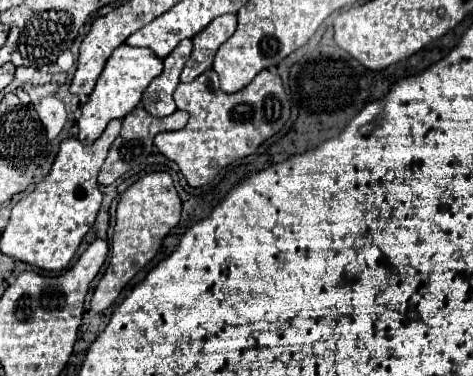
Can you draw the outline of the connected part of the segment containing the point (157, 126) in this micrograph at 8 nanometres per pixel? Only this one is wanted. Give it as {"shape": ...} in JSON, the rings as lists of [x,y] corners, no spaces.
{"shape":[[[144,107],[132,109],[132,111],[124,117],[124,121],[122,121],[122,131],[120,131],[120,135],[116,137],[116,141],[112,143],[110,153],[108,153],[104,165],[102,165],[102,169],[100,169],[100,173],[98,173],[98,183],[100,183],[100,185],[112,185],[120,175],[124,175],[126,171],[130,171],[134,165],[142,163],[142,161],[152,153],[152,141],[154,141],[154,137],[156,137],[158,133],[182,129],[186,123],[188,123],[188,113],[186,113],[186,111],[176,111],[176,113],[168,115],[168,117],[158,119],[158,117],[152,117],[150,113],[146,113]]]}

